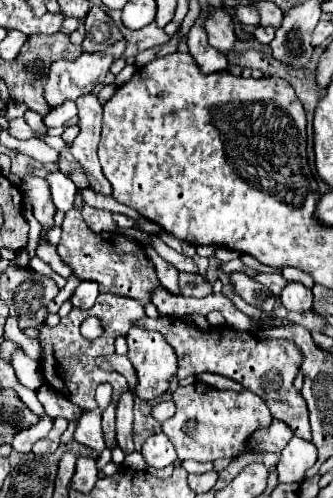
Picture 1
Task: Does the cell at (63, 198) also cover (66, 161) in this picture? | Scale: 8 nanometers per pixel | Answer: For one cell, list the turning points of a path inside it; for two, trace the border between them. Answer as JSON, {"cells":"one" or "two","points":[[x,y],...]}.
{"cells":"two","points":[[59,170],[61,171],[61,173],[64,173],[65,175],[67,175],[67,177],[70,177],[75,182],[75,185],[78,187],[79,191]]}

